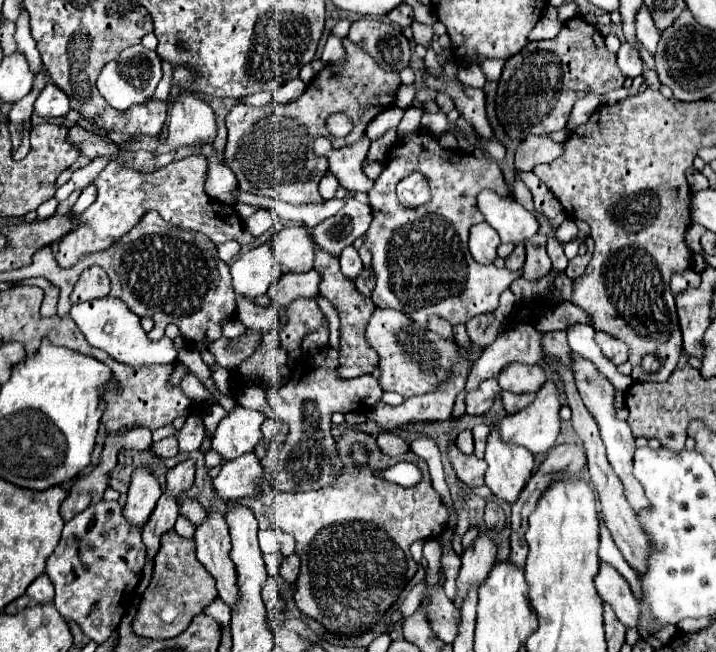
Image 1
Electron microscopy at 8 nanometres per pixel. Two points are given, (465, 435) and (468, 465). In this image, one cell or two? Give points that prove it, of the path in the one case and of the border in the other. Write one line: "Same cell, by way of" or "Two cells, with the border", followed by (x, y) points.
Two cells, with the border (454, 444), (456, 445), (456, 448), (459, 448), (464, 454), (474, 453)

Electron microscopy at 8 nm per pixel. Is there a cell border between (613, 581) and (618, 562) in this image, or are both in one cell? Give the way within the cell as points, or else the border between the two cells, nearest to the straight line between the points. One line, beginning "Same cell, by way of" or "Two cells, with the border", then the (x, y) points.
Two cells, with the border (601, 562), (607, 562), (614, 566), (623, 576), (623, 579), (627, 580), (633, 593), (638, 596)

